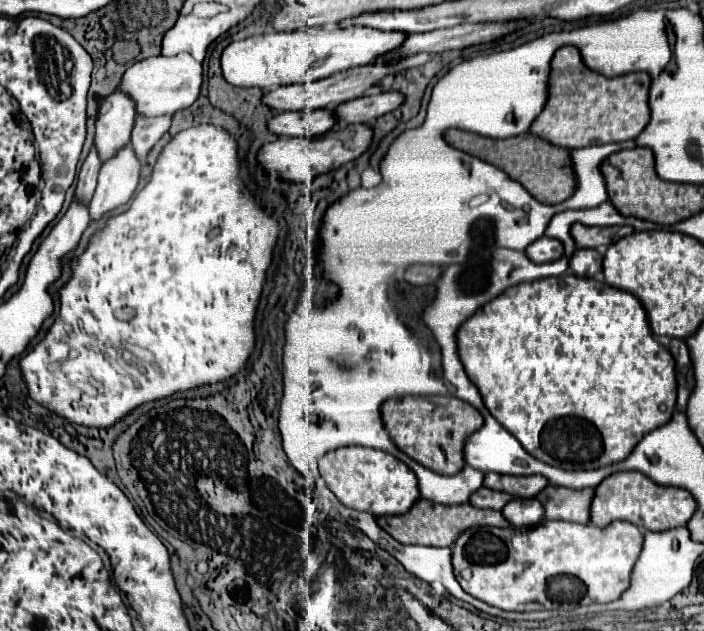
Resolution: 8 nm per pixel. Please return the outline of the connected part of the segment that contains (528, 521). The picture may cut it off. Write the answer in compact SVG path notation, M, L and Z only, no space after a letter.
M536 497L534 499L512 499L502 509L502 513L504 517L508 517L508 521L514 527L532 527L544 519L544 507Z

